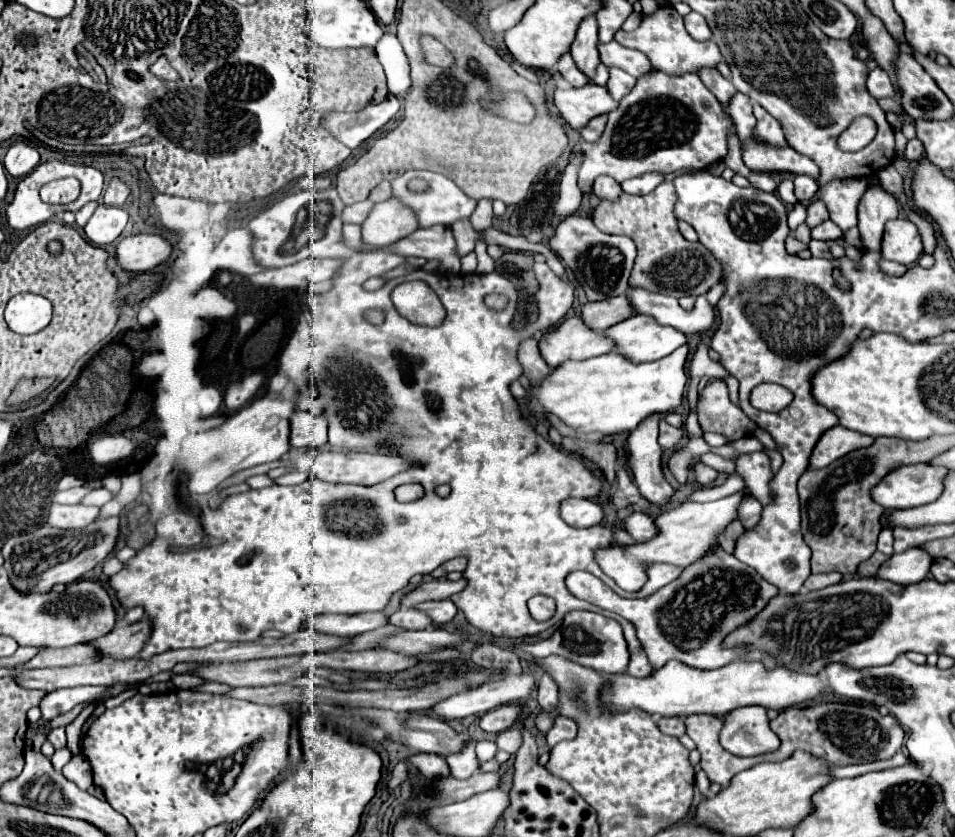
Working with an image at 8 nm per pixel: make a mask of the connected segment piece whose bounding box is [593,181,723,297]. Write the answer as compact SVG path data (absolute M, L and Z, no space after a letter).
M663 181L649 195L627 195L623 193L617 201L601 201L593 211L593 221L605 233L619 233L631 237L637 245L637 259L629 277L631 287L645 287L649 291L683 297L703 295L715 283L721 281L723 267L713 259L707 247L701 243L687 241L677 227L675 207L677 195L671 181Z

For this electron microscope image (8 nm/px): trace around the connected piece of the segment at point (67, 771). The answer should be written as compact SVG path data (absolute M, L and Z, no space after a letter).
M75 755L65 767L63 767L63 775L73 781L79 789L89 789L93 785L93 773L89 767L89 761L81 755Z

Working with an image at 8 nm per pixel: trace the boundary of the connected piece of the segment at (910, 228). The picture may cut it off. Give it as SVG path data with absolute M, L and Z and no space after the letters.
M893 219L885 225L881 243L881 259L889 259L901 265L913 265L923 253L921 237L917 227L909 219Z

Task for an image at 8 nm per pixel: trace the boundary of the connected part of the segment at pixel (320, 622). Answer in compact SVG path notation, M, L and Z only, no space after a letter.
M377 611L377 613L357 613L357 615L317 615L317 619L309 619L309 623L303 623L301 629L313 627L315 631L321 631L325 635L353 637L383 625L387 625L387 617L381 611Z

